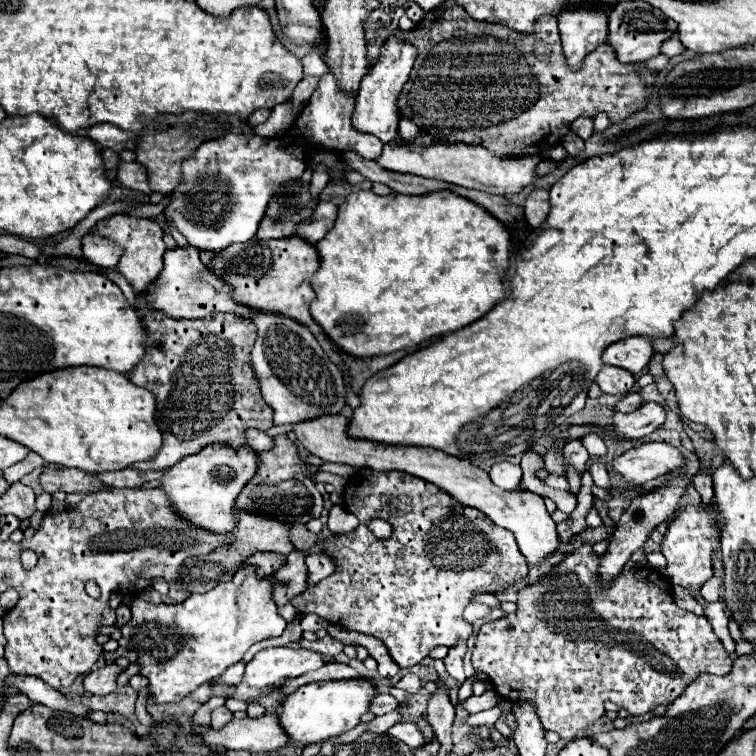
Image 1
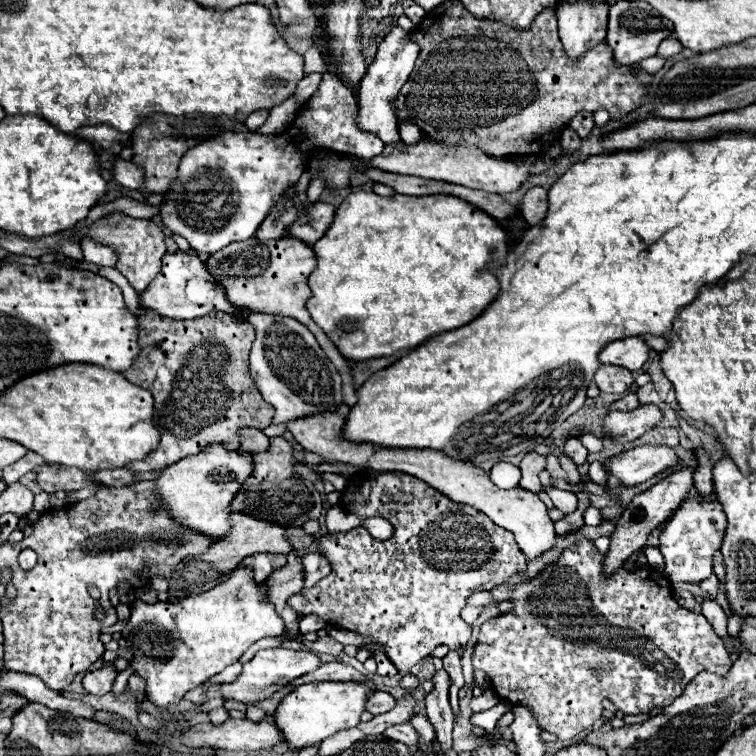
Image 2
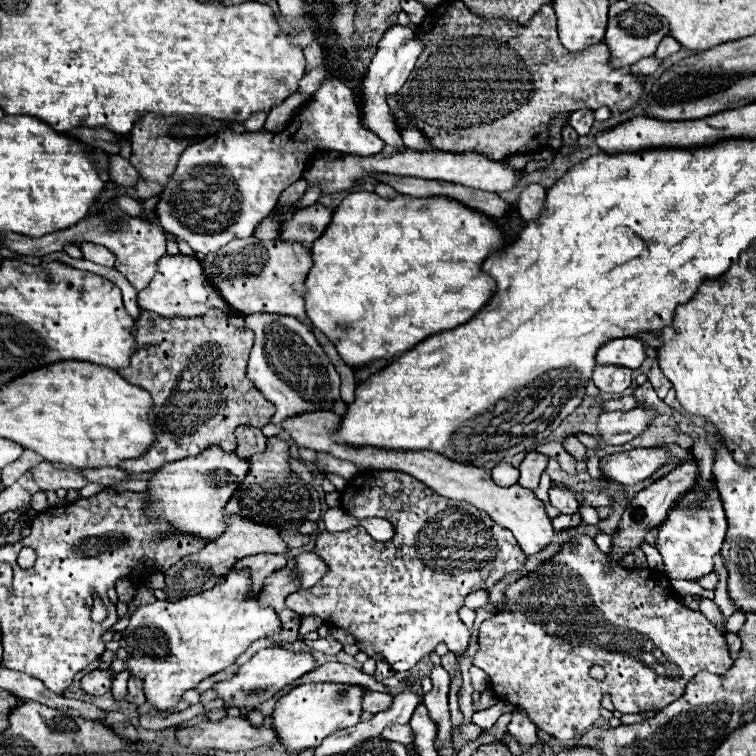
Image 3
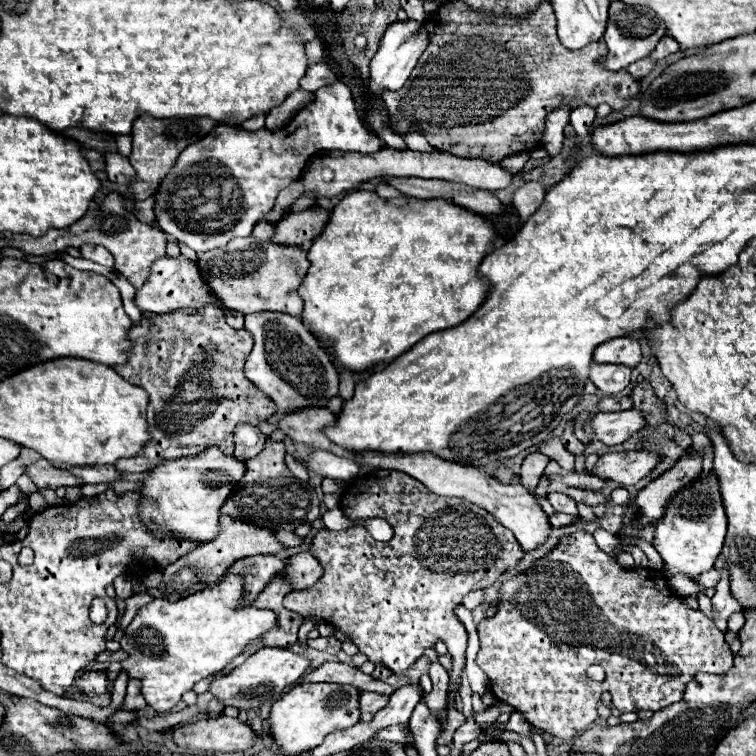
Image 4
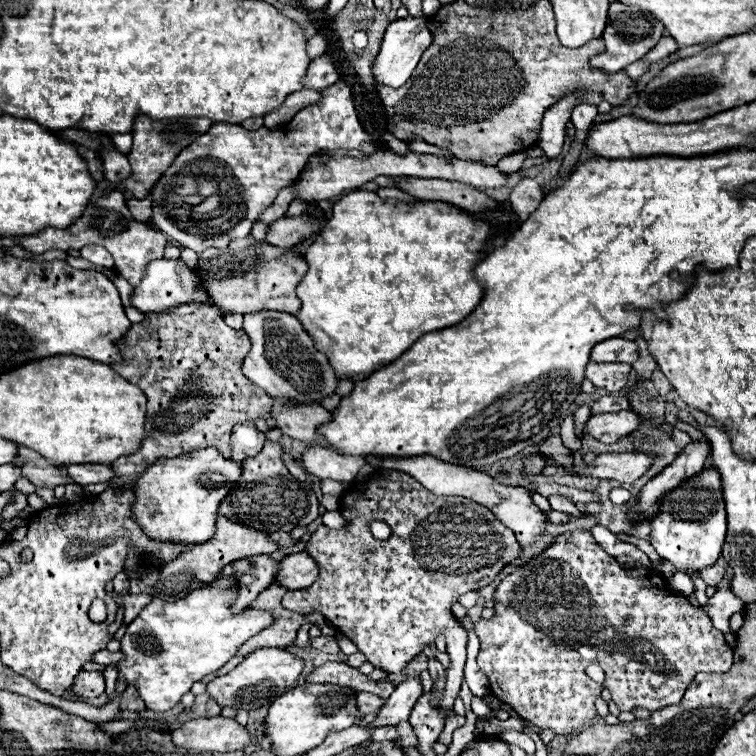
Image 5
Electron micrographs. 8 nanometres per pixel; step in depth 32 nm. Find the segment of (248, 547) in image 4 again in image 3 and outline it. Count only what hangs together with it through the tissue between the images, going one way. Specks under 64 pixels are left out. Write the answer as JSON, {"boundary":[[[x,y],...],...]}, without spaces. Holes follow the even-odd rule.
{"boundary":[[[238,514],[226,516],[226,524],[228,524],[228,528],[222,536],[212,540],[198,554],[192,554],[192,556],[186,556],[184,560],[180,560],[180,564],[176,564],[168,572],[168,576],[166,576],[166,582],[168,582],[166,594],[170,594],[168,600],[182,600],[184,596],[198,594],[202,590],[216,586],[218,582],[222,582],[226,578],[226,574],[232,570],[232,566],[238,560],[242,560],[244,556],[252,556],[256,552],[288,552],[286,542],[280,538],[280,532],[282,532],[280,528],[258,524],[258,522],[238,516]]]}

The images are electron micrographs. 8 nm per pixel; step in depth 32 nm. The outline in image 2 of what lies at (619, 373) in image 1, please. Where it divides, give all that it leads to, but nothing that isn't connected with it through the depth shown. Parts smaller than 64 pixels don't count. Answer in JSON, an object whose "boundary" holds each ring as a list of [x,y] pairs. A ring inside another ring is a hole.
{"boundary":[[[602,366],[596,376],[594,376],[594,382],[596,386],[602,390],[602,392],[608,392],[608,394],[622,394],[626,392],[634,378],[632,378],[632,372],[628,372],[626,368],[612,368],[612,366]]]}

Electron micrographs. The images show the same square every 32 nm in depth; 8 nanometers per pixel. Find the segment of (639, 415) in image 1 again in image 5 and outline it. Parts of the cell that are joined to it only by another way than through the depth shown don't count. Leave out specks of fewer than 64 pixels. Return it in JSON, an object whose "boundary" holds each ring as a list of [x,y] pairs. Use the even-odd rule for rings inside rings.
{"boundary":[[[620,410],[614,414],[596,414],[590,416],[584,430],[590,432],[592,438],[604,442],[604,444],[616,444],[622,438],[630,436],[634,430],[638,430],[642,424],[638,412],[634,410]]]}

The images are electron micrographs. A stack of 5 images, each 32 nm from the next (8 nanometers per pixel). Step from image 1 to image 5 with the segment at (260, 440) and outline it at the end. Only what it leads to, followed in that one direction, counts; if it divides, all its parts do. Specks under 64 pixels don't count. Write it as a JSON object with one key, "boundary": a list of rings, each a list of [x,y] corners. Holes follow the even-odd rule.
{"boundary":[[[238,424],[232,430],[232,460],[242,462],[248,456],[256,456],[264,446],[264,432],[254,424]]]}

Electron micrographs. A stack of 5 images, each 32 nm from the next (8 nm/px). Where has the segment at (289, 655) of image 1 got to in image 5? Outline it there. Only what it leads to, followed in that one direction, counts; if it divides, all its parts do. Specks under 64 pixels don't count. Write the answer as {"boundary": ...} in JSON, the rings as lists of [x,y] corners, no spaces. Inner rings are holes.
{"boundary":[[[260,648],[250,654],[242,664],[238,664],[226,676],[218,676],[208,684],[208,694],[224,708],[232,706],[236,710],[258,710],[264,704],[276,700],[276,696],[284,694],[288,688],[296,686],[298,676],[304,670],[304,660],[294,656],[284,648]]]}

